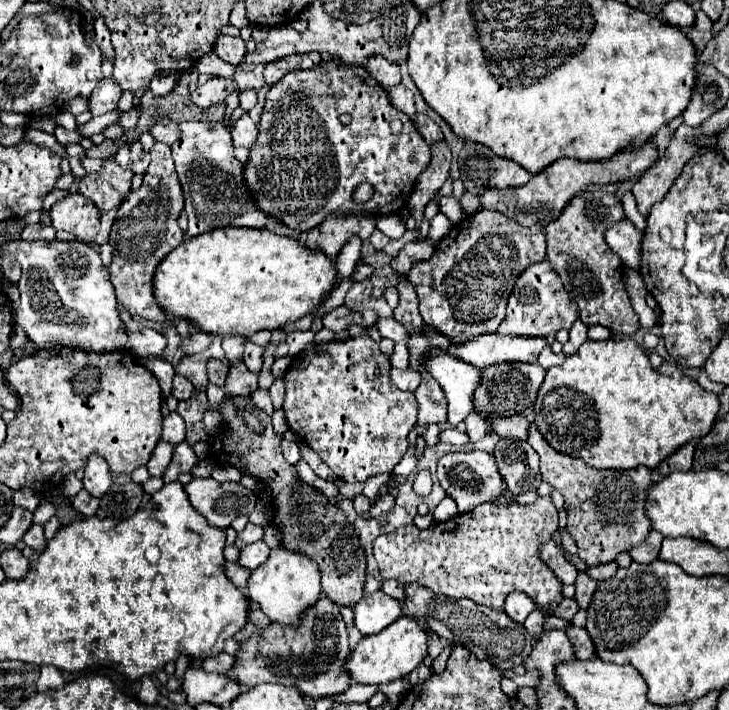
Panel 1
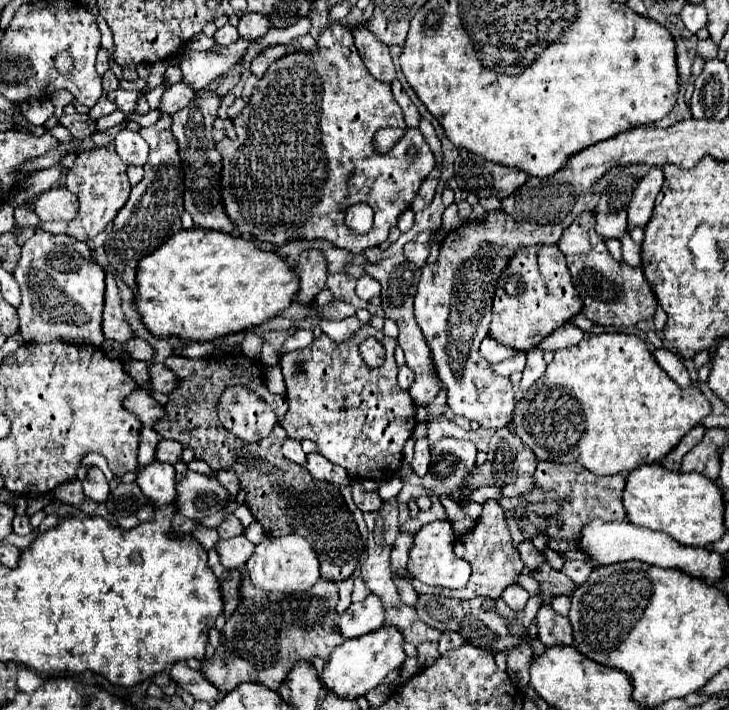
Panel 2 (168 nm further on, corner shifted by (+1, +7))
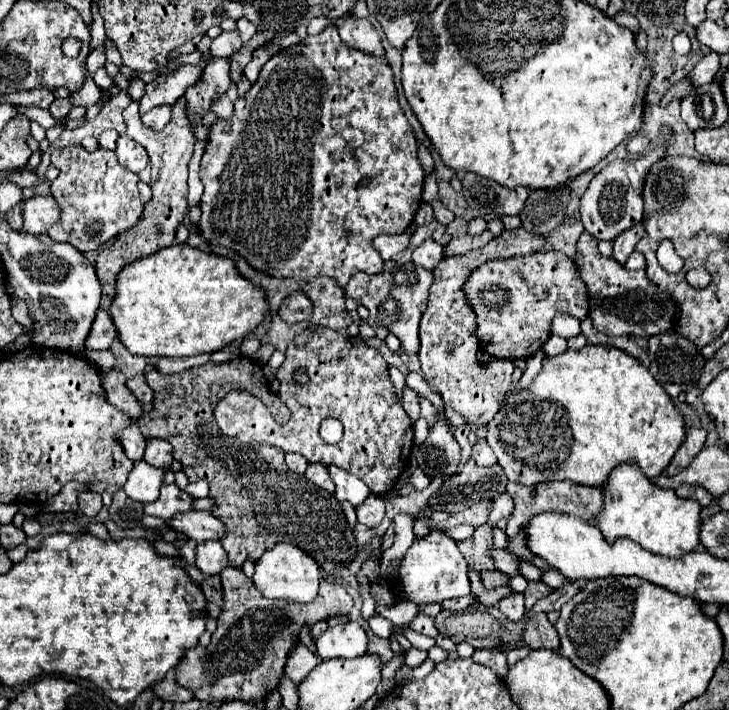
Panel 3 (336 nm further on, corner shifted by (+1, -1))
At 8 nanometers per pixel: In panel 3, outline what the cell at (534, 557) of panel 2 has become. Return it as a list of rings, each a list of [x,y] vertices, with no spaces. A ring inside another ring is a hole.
[[[491,549],[491,557],[495,561],[495,569],[505,573],[507,577],[513,577],[517,575],[517,569],[519,569],[519,559],[515,555],[511,555],[509,551],[505,549]]]

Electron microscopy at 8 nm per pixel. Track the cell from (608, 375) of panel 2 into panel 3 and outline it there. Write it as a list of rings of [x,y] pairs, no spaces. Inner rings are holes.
[[[585,345],[581,351],[567,349],[565,353],[561,353],[557,357],[545,359],[541,373],[531,381],[531,385],[523,393],[509,393],[501,405],[501,411],[493,417],[493,421],[487,423],[487,443],[493,449],[497,463],[503,467],[509,481],[521,483],[521,485],[535,485],[535,483],[543,483],[543,481],[569,479],[569,481],[575,481],[579,485],[601,487],[605,483],[605,477],[609,477],[609,473],[617,465],[629,463],[629,461],[633,461],[649,479],[653,479],[665,471],[673,453],[681,447],[683,439],[685,439],[685,423],[683,423],[683,417],[675,411],[669,395],[661,389],[661,385],[653,379],[653,375],[637,359],[633,359],[625,351],[621,351],[617,347],[609,347],[609,345]]]

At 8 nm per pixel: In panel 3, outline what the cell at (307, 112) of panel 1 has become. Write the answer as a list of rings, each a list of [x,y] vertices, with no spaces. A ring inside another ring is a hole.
[[[329,25],[319,35],[305,37],[299,45],[275,53],[263,65],[261,75],[251,85],[251,89],[235,101],[233,117],[227,121],[217,119],[217,123],[211,125],[207,147],[201,157],[201,181],[205,185],[205,193],[199,201],[199,209],[201,209],[199,231],[209,243],[231,249],[233,253],[243,257],[253,269],[267,273],[271,277],[277,279],[293,277],[297,281],[309,281],[313,277],[331,277],[337,281],[339,287],[345,287],[347,281],[357,271],[369,275],[383,271],[383,259],[375,251],[373,239],[383,233],[385,235],[403,233],[413,223],[413,217],[421,205],[423,177],[425,177],[423,169],[417,161],[417,141],[397,101],[397,91],[395,91],[393,71],[389,67],[389,61],[385,57],[373,57],[345,45],[337,33],[337,27]]]

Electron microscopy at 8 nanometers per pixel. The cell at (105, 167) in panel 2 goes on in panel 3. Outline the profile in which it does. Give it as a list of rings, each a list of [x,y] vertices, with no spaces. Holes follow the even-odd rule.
[[[81,145],[59,147],[53,151],[51,163],[61,171],[51,185],[51,195],[61,209],[59,221],[47,231],[53,241],[65,241],[77,251],[87,253],[137,225],[143,213],[143,201],[137,189],[139,177],[119,165],[115,151],[103,147],[87,151]]]

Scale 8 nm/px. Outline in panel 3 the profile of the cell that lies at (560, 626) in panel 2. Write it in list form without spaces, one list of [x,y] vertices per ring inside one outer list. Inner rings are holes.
[[[535,613],[535,615],[531,615],[525,621],[521,641],[529,649],[551,649],[551,651],[557,651],[559,649],[557,631],[549,623],[549,619],[547,619],[545,613]]]

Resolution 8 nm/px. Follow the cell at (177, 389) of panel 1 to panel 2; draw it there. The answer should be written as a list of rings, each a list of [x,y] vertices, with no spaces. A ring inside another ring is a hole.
[[[155,363],[151,367],[151,383],[153,389],[159,393],[169,393],[171,389],[175,389],[175,373],[167,369],[167,365],[163,363]]]

